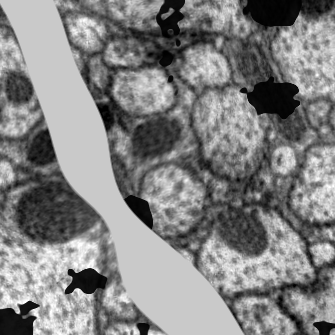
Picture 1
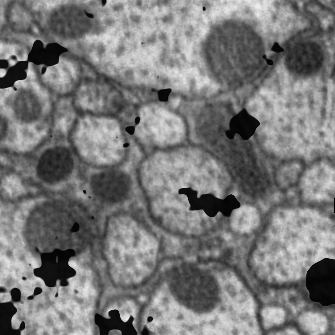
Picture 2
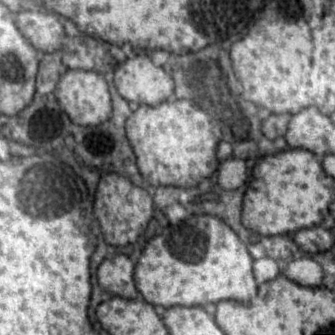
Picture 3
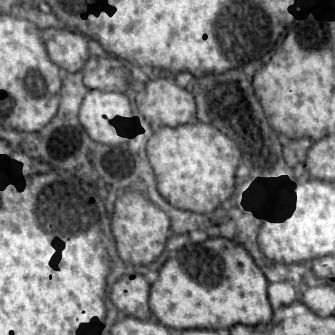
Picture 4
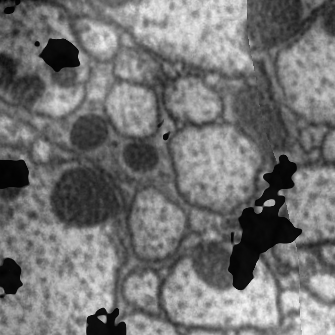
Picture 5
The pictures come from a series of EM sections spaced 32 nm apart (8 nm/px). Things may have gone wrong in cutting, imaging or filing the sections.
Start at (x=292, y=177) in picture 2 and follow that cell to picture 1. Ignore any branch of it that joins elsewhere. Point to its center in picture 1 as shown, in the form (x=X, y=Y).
(x=317, y=112)

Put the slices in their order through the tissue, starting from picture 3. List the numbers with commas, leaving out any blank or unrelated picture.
3, 5, 4, 2, 1

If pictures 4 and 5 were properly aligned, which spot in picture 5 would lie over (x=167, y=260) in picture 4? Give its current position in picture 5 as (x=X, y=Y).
(x=182, y=258)

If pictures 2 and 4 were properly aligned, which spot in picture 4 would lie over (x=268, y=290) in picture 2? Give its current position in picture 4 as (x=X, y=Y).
(x=277, y=268)

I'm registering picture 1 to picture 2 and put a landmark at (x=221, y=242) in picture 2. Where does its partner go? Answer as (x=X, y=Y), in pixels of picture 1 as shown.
(x=262, y=185)

